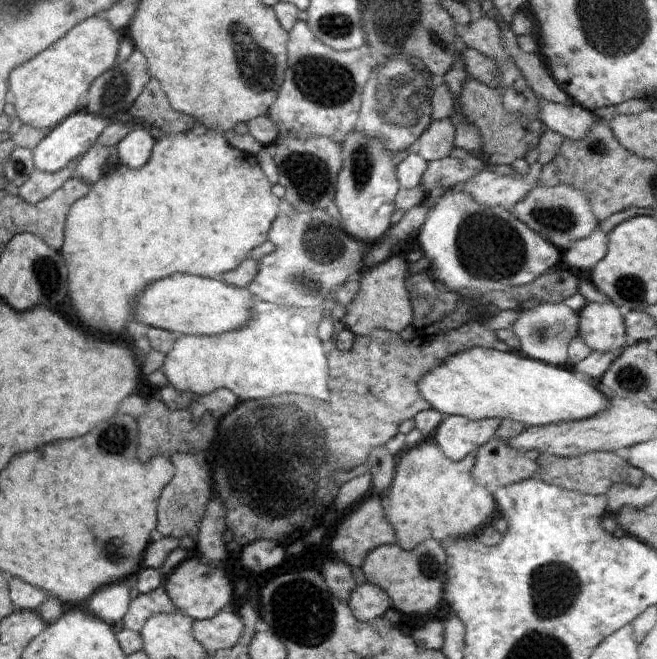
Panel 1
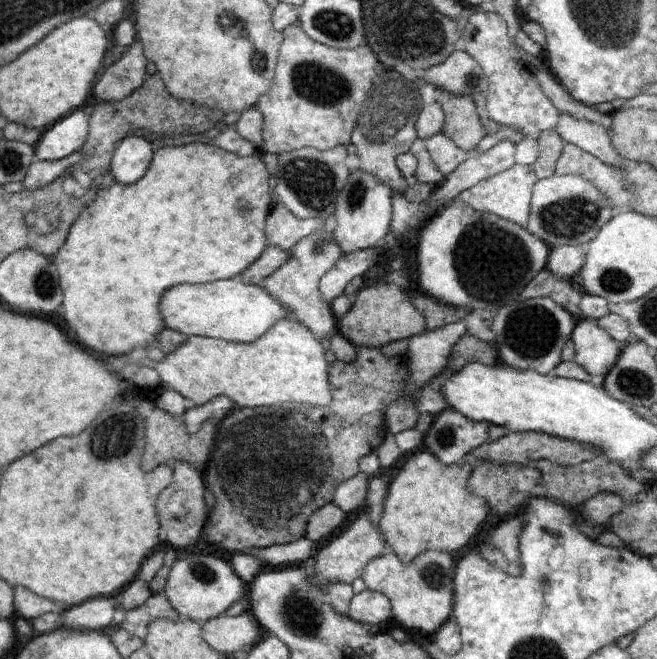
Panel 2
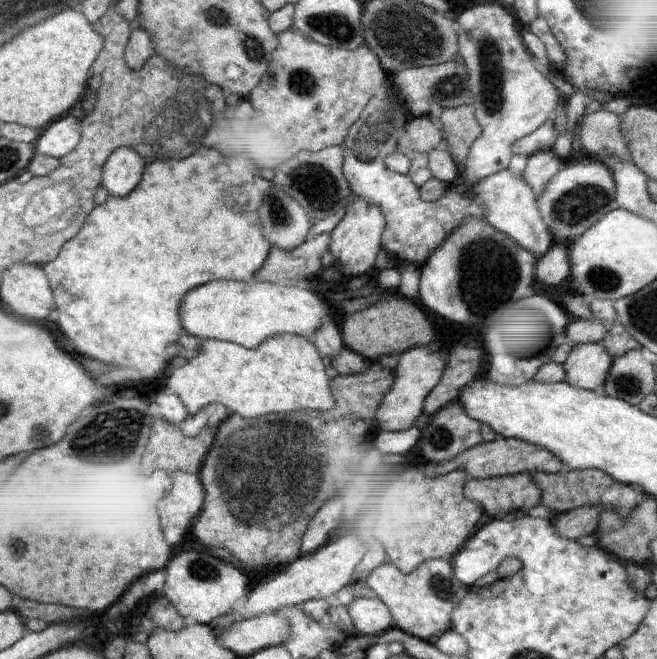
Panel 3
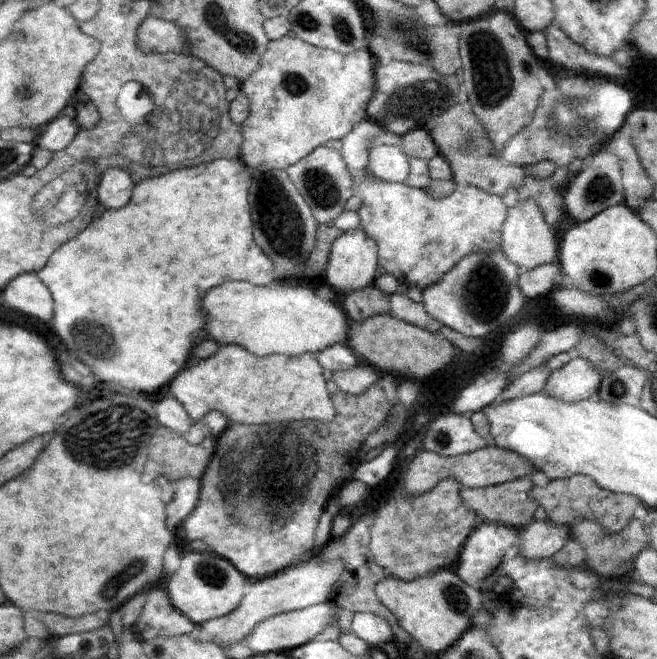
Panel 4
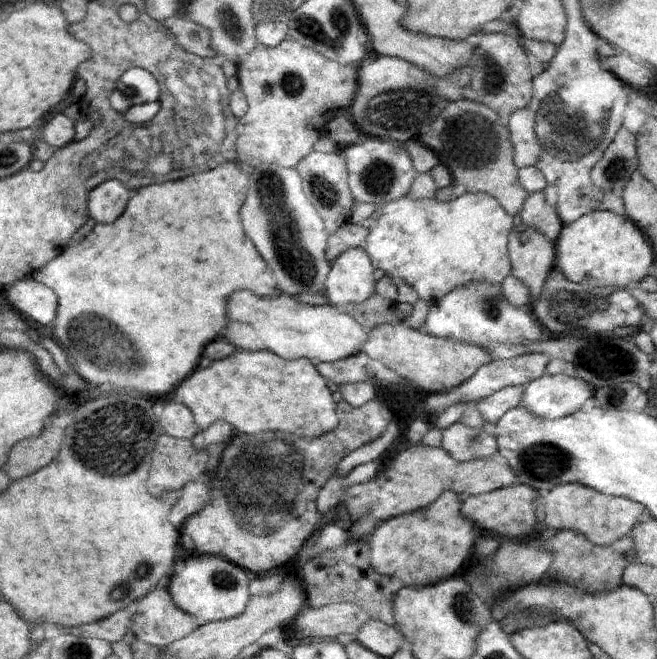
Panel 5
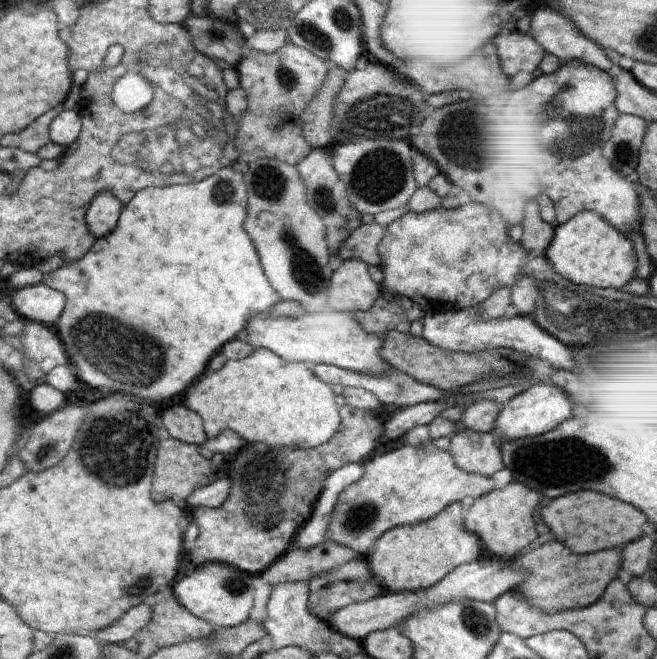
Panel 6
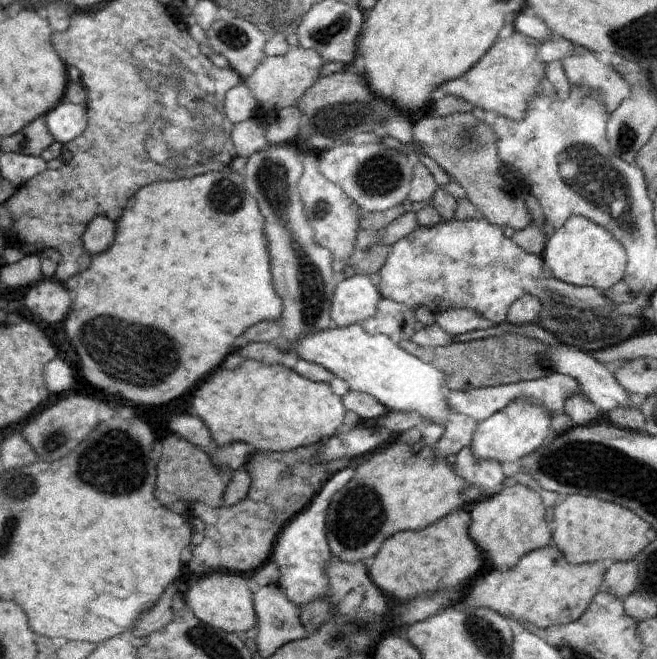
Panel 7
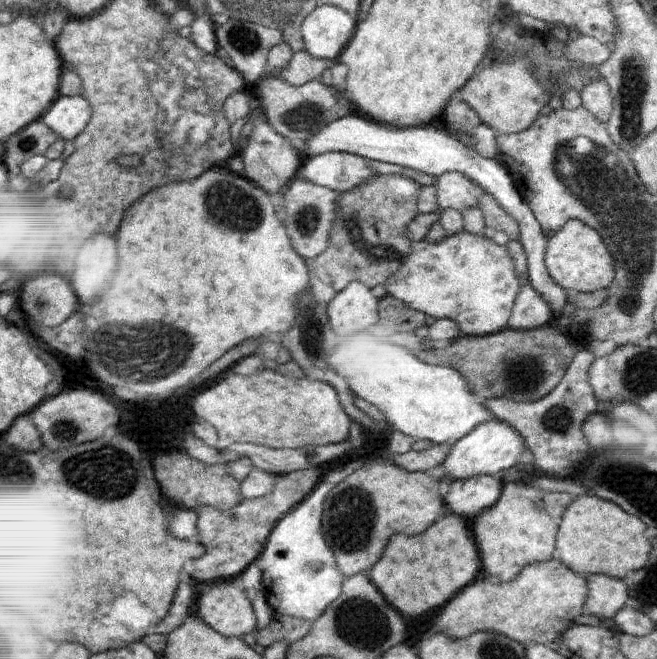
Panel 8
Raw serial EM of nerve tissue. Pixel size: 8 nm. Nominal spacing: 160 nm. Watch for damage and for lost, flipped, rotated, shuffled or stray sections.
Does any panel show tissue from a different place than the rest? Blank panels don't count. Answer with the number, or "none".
none

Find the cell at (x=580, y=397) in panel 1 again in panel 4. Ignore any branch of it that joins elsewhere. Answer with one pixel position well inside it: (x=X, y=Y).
(x=625, y=450)

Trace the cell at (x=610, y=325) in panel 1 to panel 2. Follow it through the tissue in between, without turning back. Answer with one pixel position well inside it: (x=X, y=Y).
(x=594, y=350)

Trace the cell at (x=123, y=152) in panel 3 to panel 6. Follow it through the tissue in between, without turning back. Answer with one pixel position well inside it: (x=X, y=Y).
(x=103, y=215)

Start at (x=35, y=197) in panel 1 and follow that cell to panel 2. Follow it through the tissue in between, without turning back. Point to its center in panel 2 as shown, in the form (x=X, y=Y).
(x=41, y=175)

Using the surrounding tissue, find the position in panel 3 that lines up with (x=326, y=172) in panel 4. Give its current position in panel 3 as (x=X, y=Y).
(x=326, y=172)

